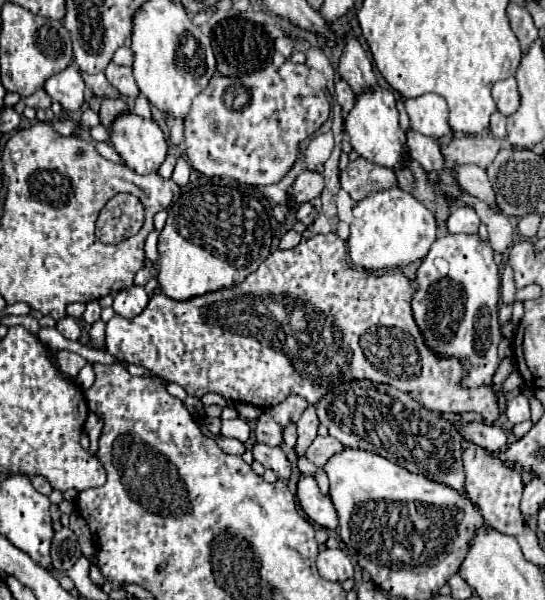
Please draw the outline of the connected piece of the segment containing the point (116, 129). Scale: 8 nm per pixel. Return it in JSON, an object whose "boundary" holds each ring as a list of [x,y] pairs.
{"boundary":[[[123,114],[109,128],[113,148],[137,174],[157,172],[167,156],[165,136],[155,120]]]}

